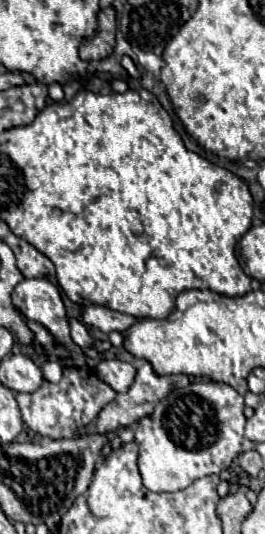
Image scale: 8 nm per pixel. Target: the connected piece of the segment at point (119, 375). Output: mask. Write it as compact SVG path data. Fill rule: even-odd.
M99 361L95 367L95 373L99 375L99 379L103 379L113 391L123 393L127 391L127 387L131 387L133 377L135 377L135 367L131 363L123 363L123 361Z

